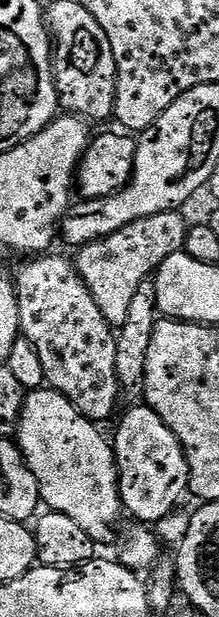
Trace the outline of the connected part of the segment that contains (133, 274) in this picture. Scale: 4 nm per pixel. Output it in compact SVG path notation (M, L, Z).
M169 211L126 223L126 227L114 231L114 235L91 241L75 250L74 264L78 275L90 289L90 295L94 297L94 303L98 303L106 323L113 327L126 323L130 299L134 299L138 283L149 280L160 265L170 259L170 255L183 250L190 221L182 214L180 211Z

